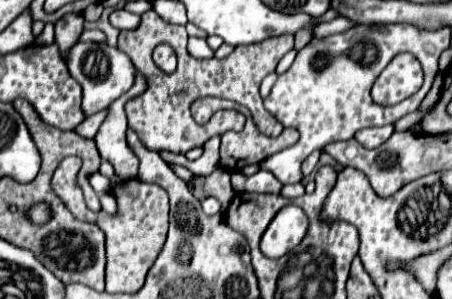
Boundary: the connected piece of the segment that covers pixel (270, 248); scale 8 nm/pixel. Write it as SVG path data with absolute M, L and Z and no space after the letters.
M290 205L281 209L269 223L267 231L263 233L263 239L261 239L263 255L271 259L283 257L297 243L301 243L308 225L308 218L300 207Z

